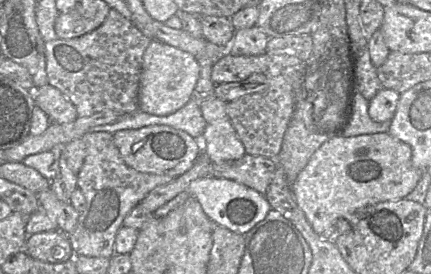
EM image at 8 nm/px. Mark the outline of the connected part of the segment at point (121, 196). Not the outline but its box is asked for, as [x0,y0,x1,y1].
[67,131,176,258]

